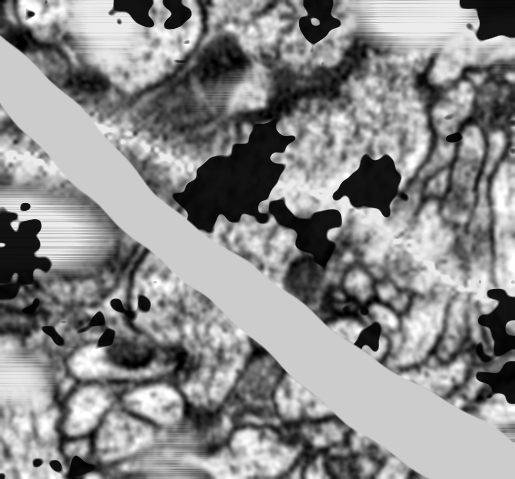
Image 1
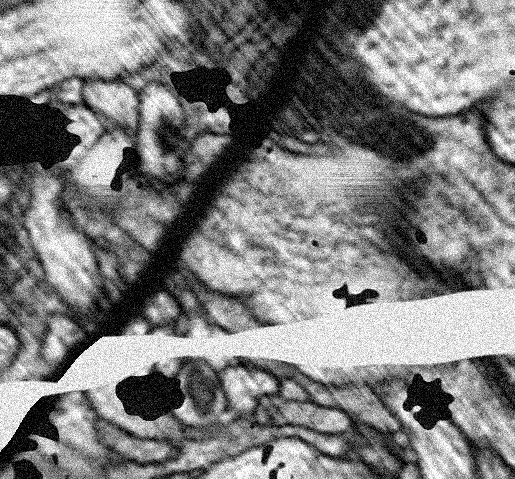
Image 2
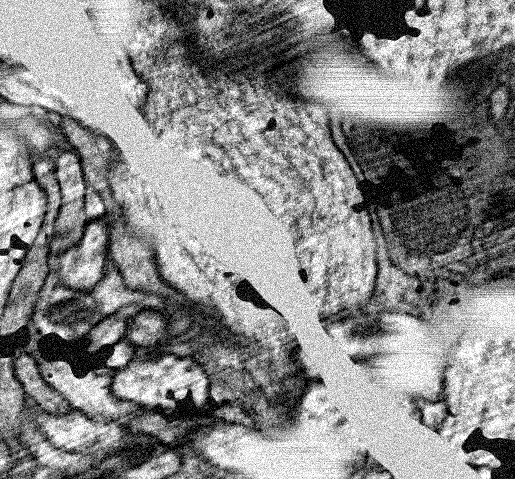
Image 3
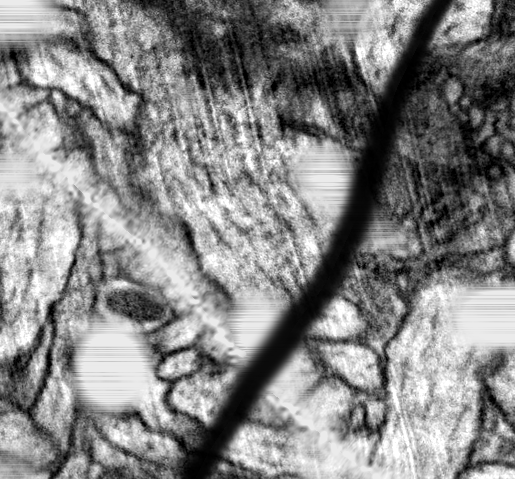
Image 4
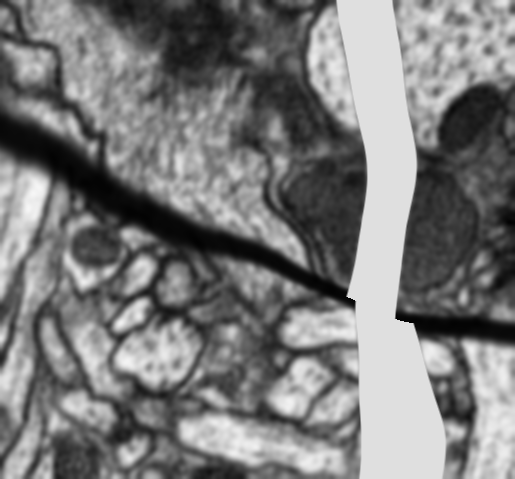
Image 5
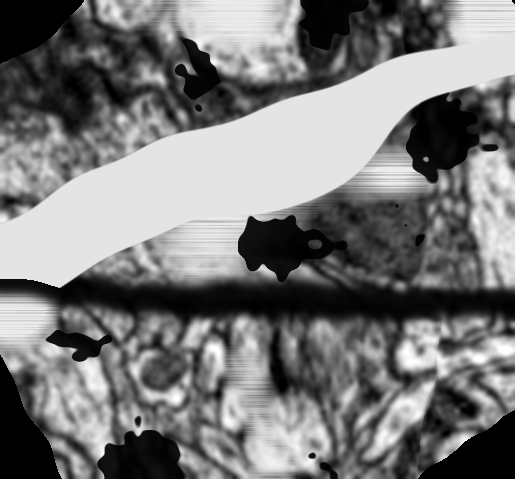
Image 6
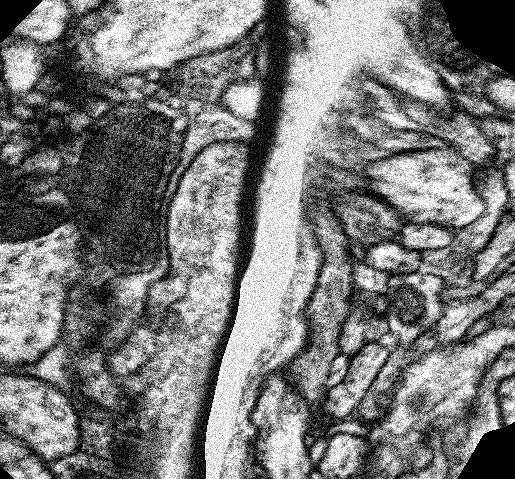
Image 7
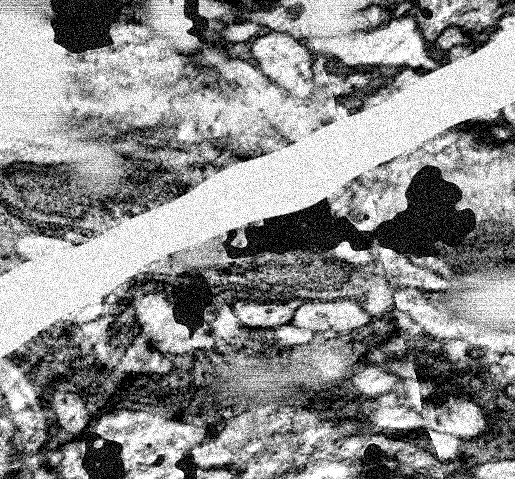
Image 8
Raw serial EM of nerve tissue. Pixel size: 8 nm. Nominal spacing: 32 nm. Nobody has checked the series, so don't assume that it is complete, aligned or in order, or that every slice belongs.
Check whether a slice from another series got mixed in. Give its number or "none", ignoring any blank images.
8

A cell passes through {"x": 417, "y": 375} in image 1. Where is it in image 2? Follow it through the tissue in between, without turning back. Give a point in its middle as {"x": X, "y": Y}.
{"x": 73, "y": 420}

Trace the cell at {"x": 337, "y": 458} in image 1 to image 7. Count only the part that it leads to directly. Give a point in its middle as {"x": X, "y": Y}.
{"x": 509, "y": 138}

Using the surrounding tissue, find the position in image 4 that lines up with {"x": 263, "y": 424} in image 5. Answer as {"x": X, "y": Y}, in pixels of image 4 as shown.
{"x": 278, "y": 434}

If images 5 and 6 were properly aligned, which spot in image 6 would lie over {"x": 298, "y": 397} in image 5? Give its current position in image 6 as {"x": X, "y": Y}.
{"x": 431, "y": 351}

